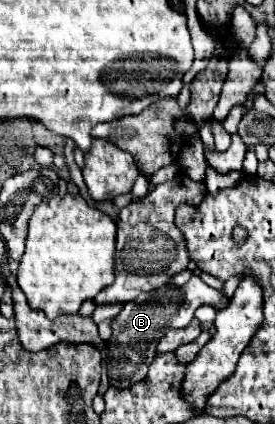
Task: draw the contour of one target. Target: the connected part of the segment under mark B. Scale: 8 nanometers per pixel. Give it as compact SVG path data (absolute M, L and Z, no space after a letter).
M191 277L187 285L183 287L161 287L151 293L141 293L137 299L129 301L123 305L121 313L113 319L113 335L107 341L107 375L109 375L109 385L115 387L131 387L133 383L141 381L147 375L147 369L153 361L155 355L155 339L165 335L169 329L185 329L197 307L201 305L211 305L217 309L227 307L229 299L223 297L221 291L211 289L205 285L199 277Z

